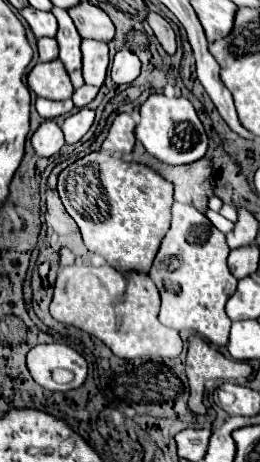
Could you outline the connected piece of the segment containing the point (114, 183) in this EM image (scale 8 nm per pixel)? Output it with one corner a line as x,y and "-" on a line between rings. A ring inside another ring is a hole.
90,153
88,165
96,165
96,173
100,173
100,189
104,189
104,201
108,201
108,217
104,217
104,221
84,221
84,217
72,209
68,197
62,201
68,215
78,223
84,245
88,251
102,255
118,271
148,273
160,241
170,229
170,207
174,203
172,183
146,165
126,163
108,153

